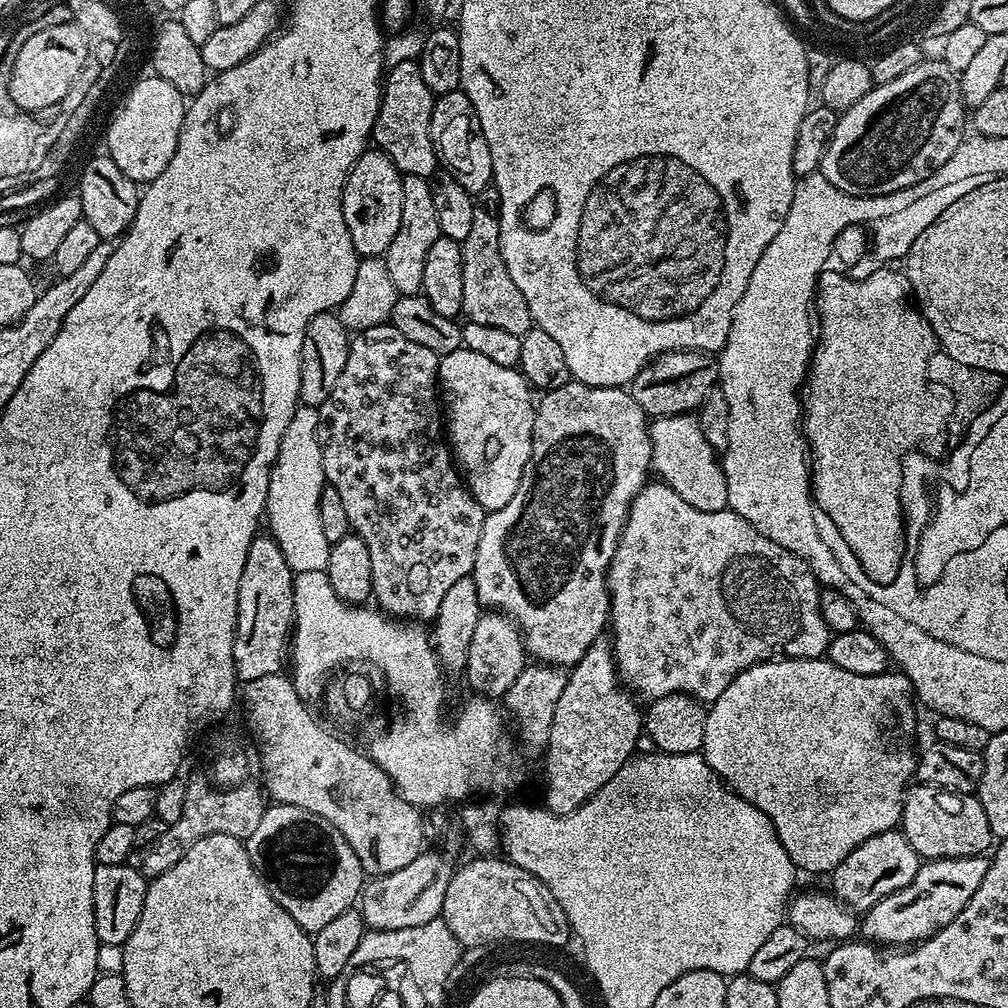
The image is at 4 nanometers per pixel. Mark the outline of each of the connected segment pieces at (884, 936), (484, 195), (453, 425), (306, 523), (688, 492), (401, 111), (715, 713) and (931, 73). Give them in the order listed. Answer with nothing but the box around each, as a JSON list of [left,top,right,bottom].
[[858,855,989,946],[460,186,534,336],[438,346,536,513],[266,406,332,573],[648,414,728,512],[371,60,438,178],[702,658,917,874],[818,58,966,196]]

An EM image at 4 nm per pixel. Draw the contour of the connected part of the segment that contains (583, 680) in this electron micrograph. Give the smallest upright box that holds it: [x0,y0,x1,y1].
[542,638,644,816]

